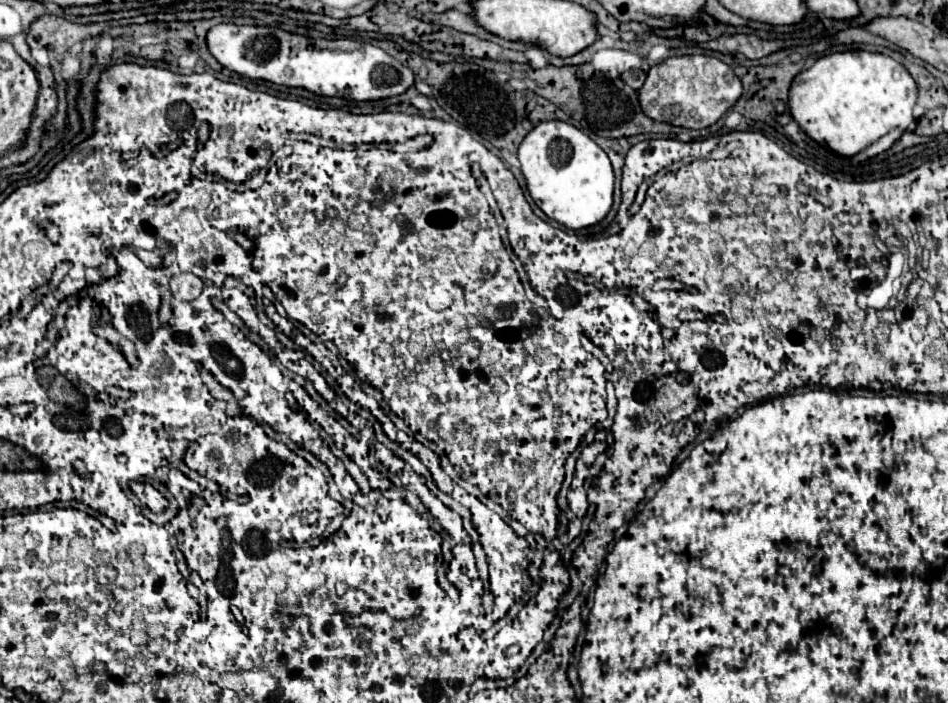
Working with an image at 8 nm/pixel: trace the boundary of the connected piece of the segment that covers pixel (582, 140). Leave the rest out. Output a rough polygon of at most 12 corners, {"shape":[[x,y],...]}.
{"shape":[[549,120],[517,150],[527,190],[579,230],[613,206],[607,154]]}

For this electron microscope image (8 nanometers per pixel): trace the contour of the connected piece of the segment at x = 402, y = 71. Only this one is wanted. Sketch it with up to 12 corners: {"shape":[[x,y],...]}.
{"shape":[[217,24],[207,48],[241,76],[379,100],[413,72],[375,44]]}

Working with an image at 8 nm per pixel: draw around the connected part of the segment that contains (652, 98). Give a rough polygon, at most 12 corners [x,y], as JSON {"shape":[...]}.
{"shape":[[671,56],[649,70],[651,120],[701,130],[739,100],[719,58]]}

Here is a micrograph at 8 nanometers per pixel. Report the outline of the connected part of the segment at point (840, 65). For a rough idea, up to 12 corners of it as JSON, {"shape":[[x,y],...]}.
{"shape":[[885,54],[821,56],[789,88],[841,156],[913,130],[917,84]]}

